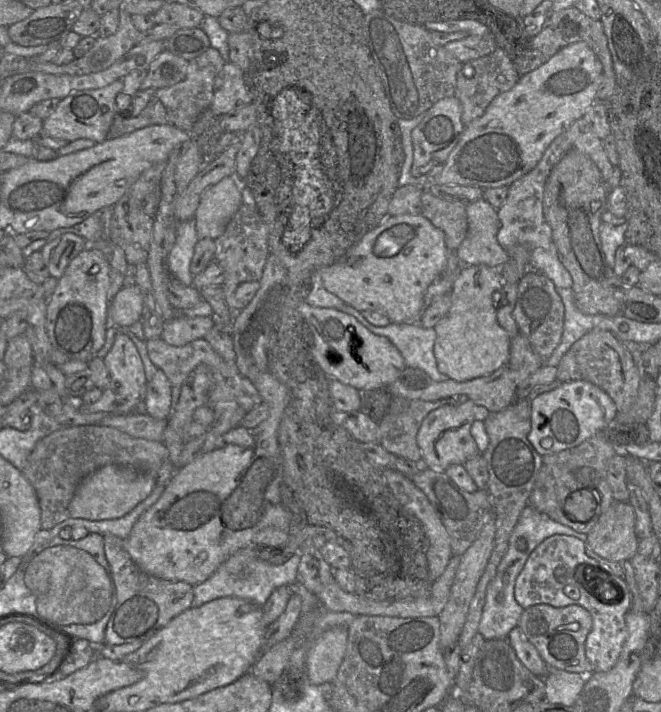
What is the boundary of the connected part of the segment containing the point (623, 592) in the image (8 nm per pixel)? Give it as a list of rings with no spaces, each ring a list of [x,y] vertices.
[[[553,535],[540,543],[517,576],[515,599],[523,609],[537,604],[582,606],[592,616],[585,654],[594,672],[608,671],[617,662],[627,638],[625,618],[631,608],[631,592],[624,578],[605,572],[598,561],[586,555],[582,540],[568,535]]]

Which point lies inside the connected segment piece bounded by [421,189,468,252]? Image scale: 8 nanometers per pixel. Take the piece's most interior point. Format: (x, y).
(449, 216)

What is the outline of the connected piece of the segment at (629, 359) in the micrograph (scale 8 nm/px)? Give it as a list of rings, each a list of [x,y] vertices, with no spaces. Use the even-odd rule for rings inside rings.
[[[594,329],[574,343],[560,360],[556,376],[562,383],[577,380],[593,383],[612,398],[618,412],[627,412],[638,395],[636,358],[609,331]]]

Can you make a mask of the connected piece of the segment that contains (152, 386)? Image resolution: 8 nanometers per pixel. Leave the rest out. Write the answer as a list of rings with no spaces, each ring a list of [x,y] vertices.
[[[157,369],[147,384],[147,393],[144,400],[144,411],[155,419],[168,419],[171,412],[172,386],[165,373]]]

